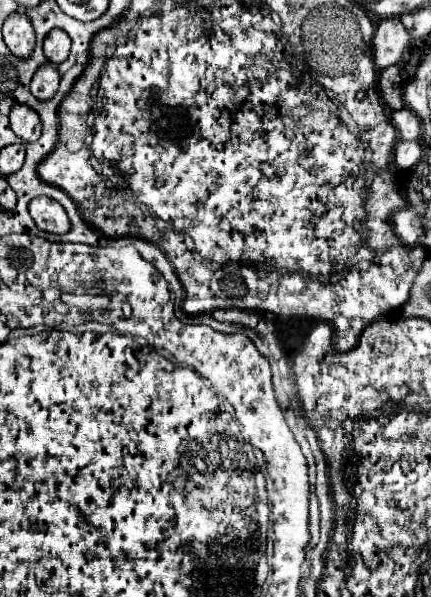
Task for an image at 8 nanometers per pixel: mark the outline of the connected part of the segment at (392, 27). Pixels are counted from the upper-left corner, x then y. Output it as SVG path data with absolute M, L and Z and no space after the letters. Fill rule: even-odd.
M384 19L380 21L374 39L372 39L372 51L374 51L374 63L378 69L386 69L394 65L400 55L404 53L410 37L404 33L404 27L398 23L398 19Z

